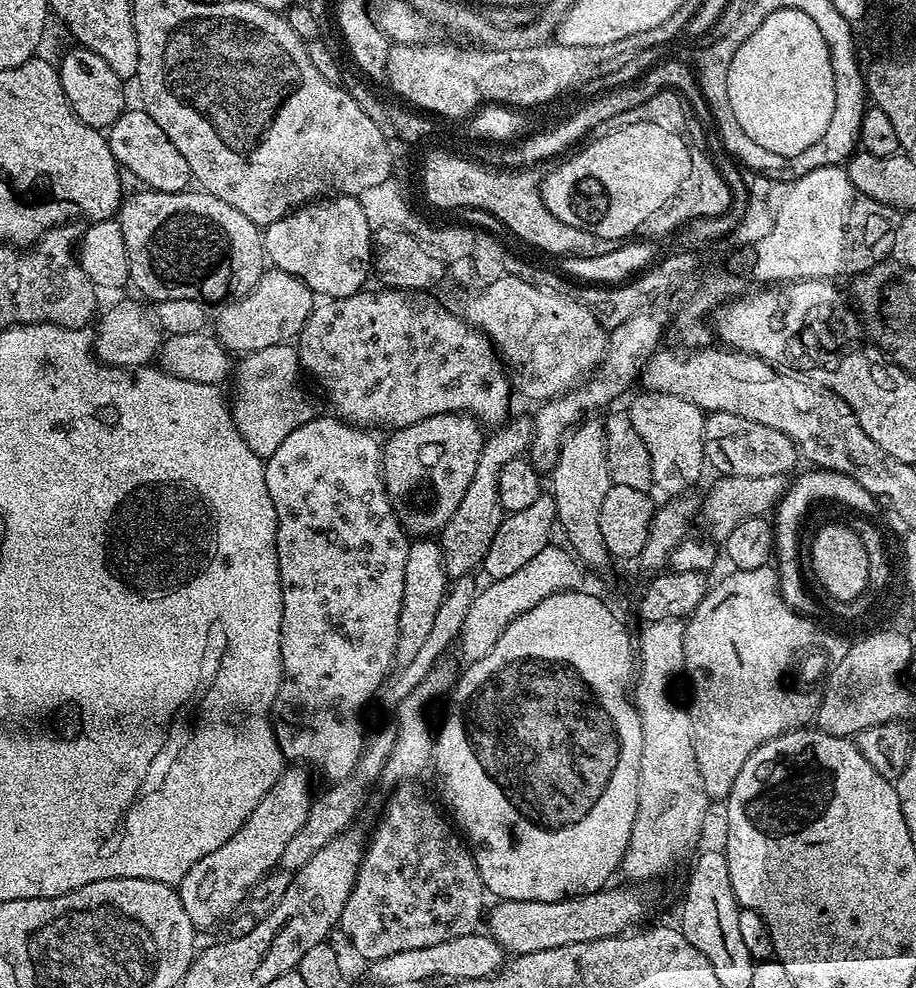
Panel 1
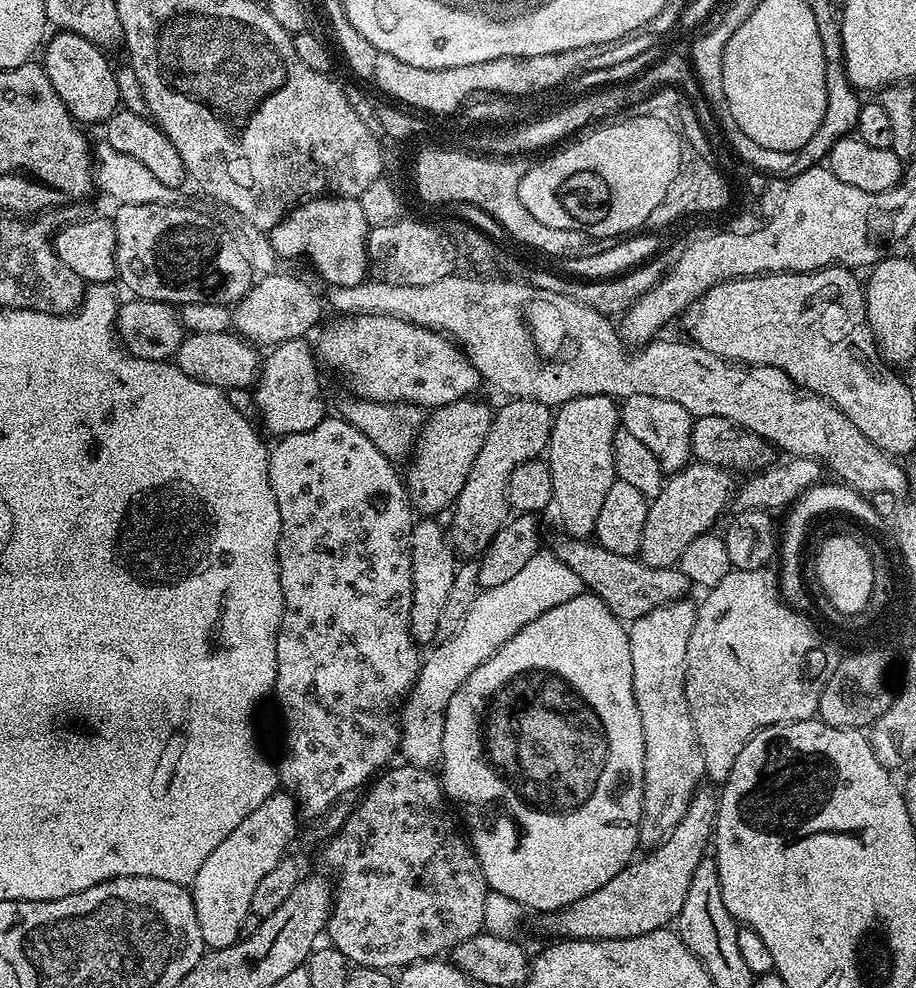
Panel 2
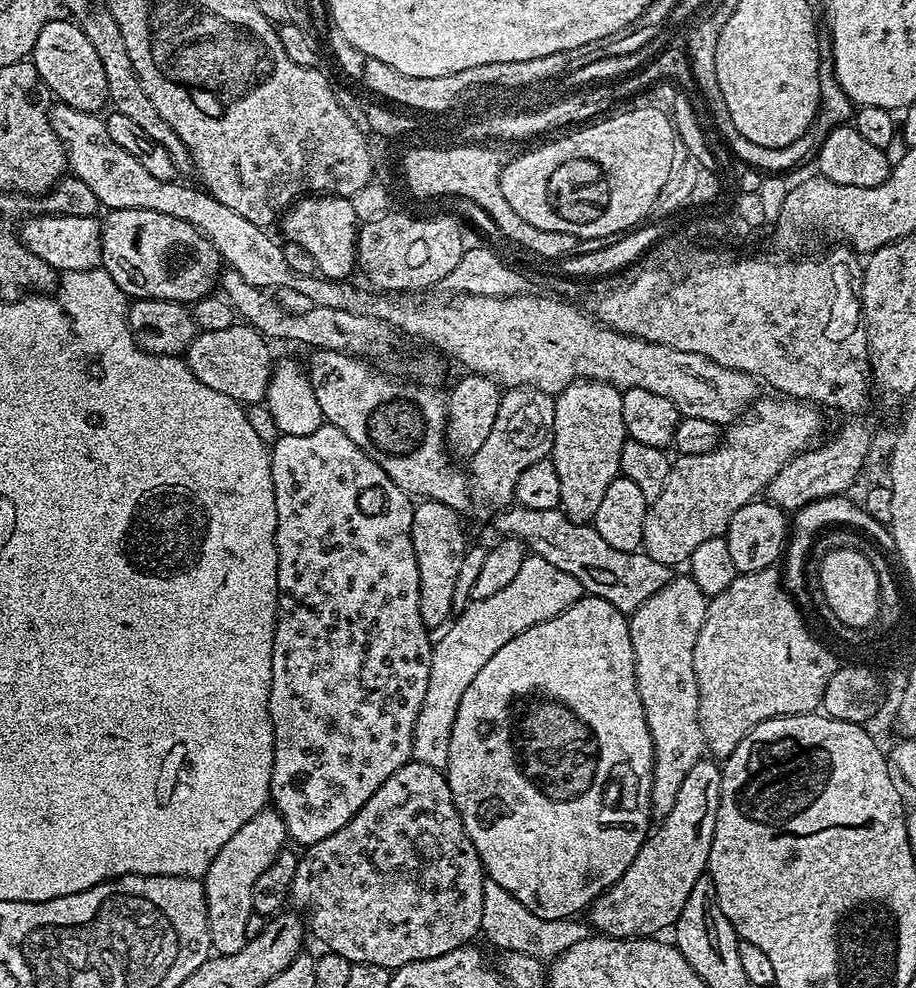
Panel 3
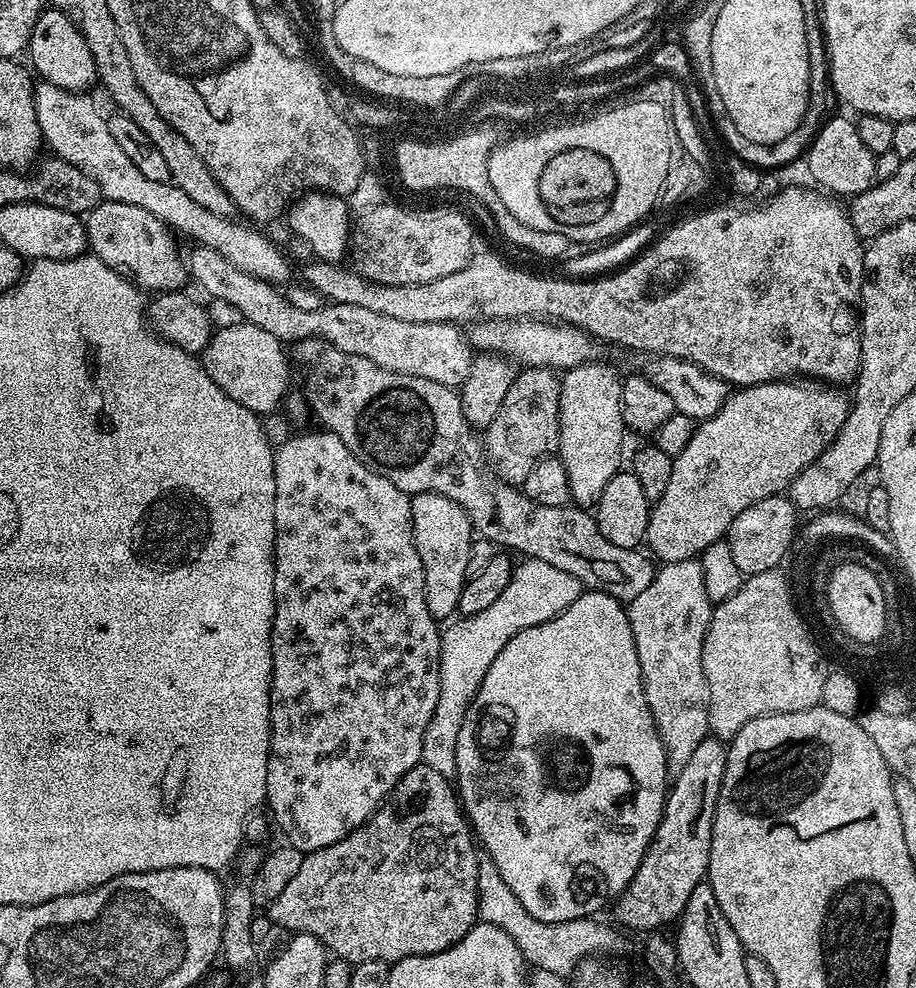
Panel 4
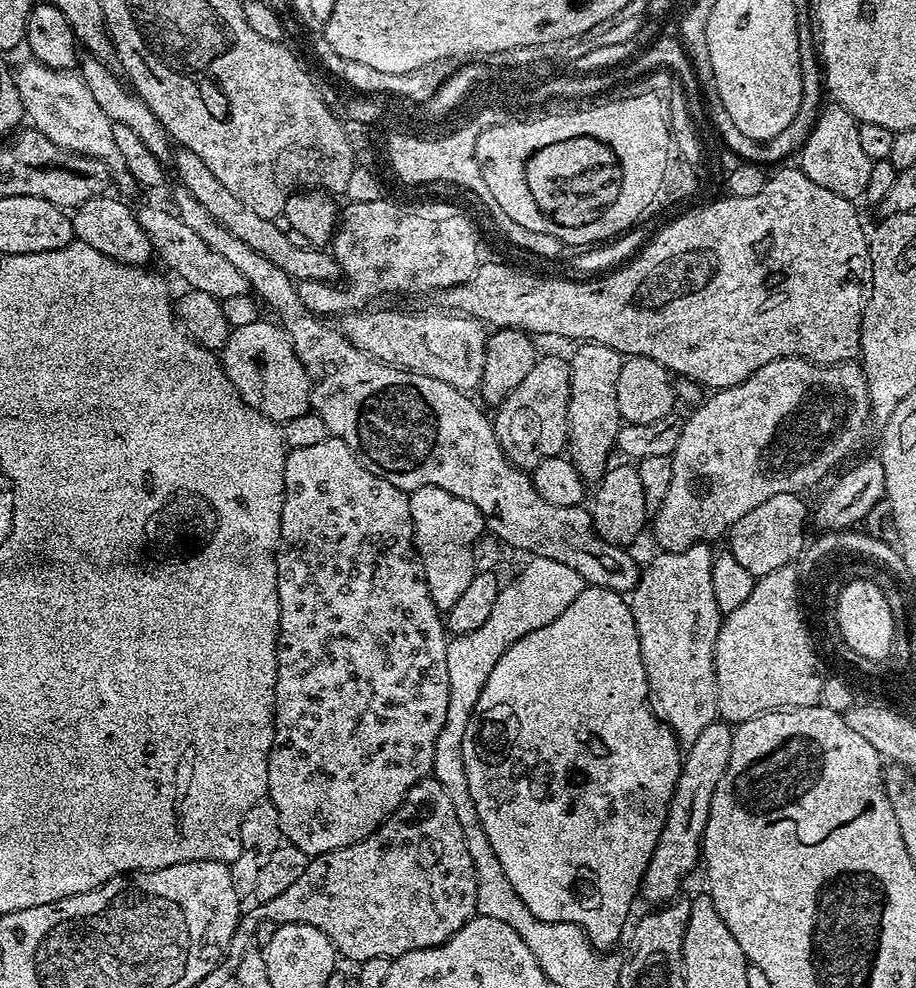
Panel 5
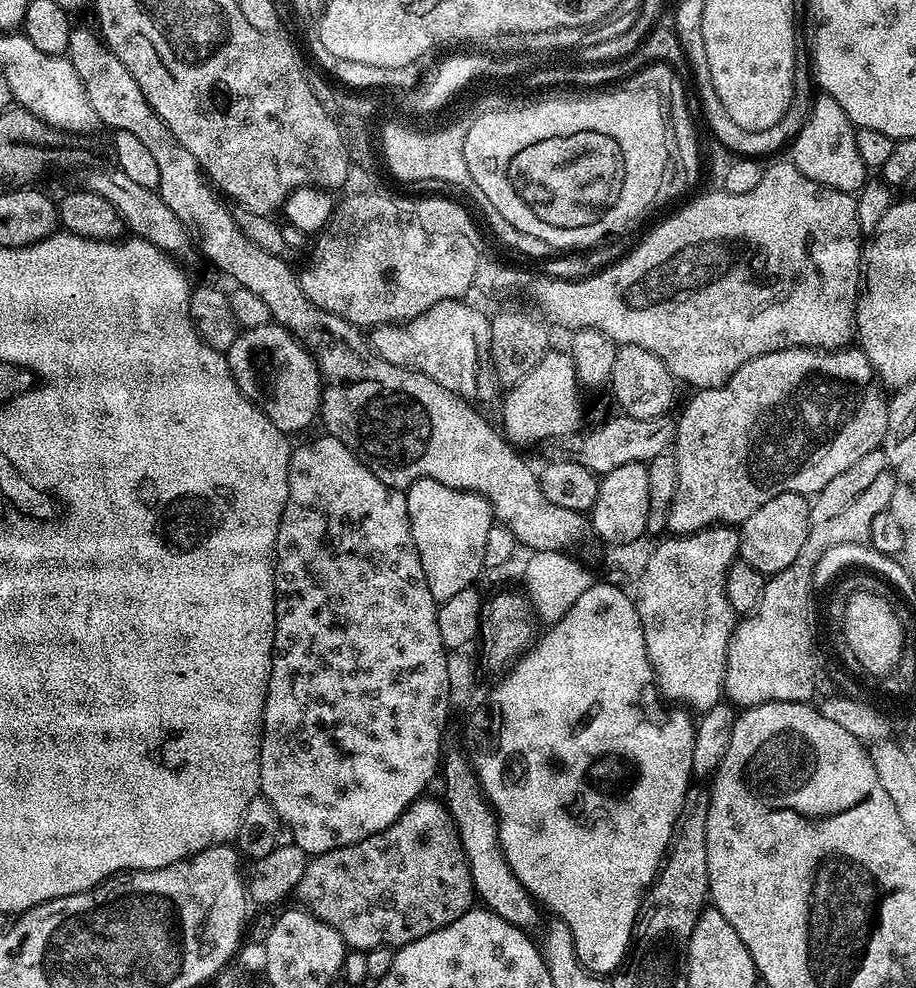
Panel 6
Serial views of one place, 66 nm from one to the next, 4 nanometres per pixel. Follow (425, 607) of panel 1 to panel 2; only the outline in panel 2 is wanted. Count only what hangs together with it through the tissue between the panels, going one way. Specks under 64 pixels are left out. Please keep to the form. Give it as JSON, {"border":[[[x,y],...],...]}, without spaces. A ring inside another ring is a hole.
{"border":[[[420,518],[412,525],[412,605],[410,606],[410,630],[417,645],[431,645],[438,637],[438,622],[450,595],[450,586],[458,567],[458,557],[452,550],[446,528],[432,518]]]}

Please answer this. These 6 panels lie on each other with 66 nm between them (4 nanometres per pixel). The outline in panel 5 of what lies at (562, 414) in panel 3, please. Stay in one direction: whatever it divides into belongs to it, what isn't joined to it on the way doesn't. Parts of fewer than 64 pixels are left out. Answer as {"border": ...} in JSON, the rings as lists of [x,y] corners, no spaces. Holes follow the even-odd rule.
{"border":[[[580,342],[575,345],[576,353],[570,356],[570,400],[568,402],[568,442],[567,455],[578,474],[586,482],[598,482],[610,467],[614,456],[616,438],[622,421],[618,410],[618,370],[624,365],[625,357],[618,350],[601,344]]]}

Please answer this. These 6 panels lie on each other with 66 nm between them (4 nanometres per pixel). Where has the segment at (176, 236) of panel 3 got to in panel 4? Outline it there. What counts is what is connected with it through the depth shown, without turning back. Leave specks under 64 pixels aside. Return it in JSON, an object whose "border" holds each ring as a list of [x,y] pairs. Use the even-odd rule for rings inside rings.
{"border":[[[101,199],[100,204],[87,213],[84,228],[88,231],[91,255],[106,262],[106,266],[125,276],[145,293],[175,292],[185,287],[186,268],[181,253],[180,256],[176,253],[173,229],[154,218],[150,210],[142,210],[142,206],[130,206],[126,202]]]}

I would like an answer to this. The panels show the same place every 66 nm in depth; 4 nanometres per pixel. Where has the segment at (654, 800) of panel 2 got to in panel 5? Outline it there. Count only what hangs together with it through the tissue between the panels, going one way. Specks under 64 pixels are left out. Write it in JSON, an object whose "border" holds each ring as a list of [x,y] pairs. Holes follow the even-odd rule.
{"border":[[[707,543],[695,544],[684,550],[677,552],[661,551],[660,556],[656,556],[649,562],[640,573],[640,580],[636,583],[635,588],[630,593],[630,607],[632,609],[632,617],[636,623],[638,630],[638,642],[642,650],[642,666],[646,670],[646,678],[648,679],[648,691],[650,693],[652,713],[668,725],[668,729],[676,735],[676,739],[680,741],[681,745],[687,746],[694,742],[694,738],[698,738],[698,734],[702,734],[702,730],[706,730],[706,726],[710,726],[717,720],[718,713],[716,710],[716,671],[714,670],[714,646],[718,638],[718,630],[720,629],[720,621],[722,613],[718,602],[714,602],[714,586],[710,582],[710,570],[712,569],[712,557],[714,555],[713,549]]]}

